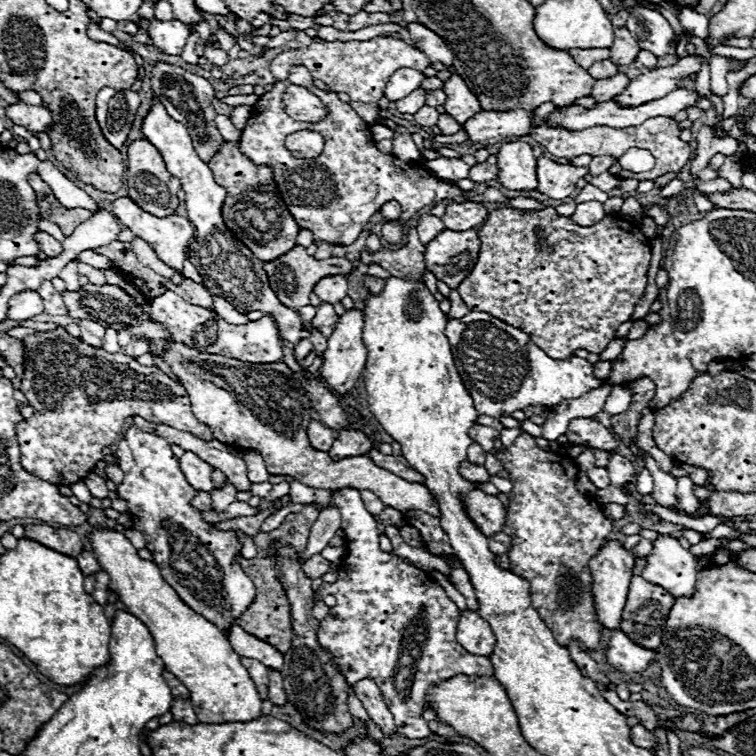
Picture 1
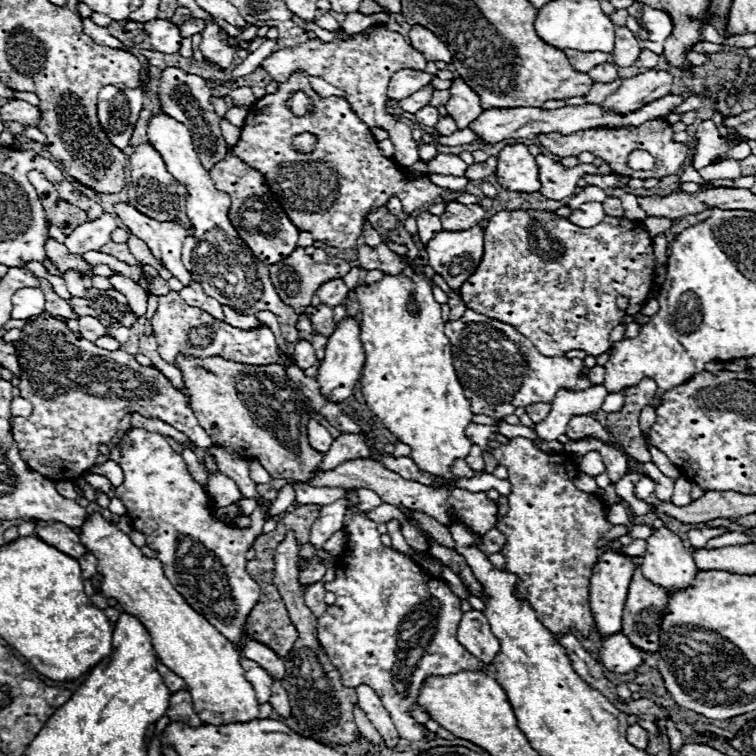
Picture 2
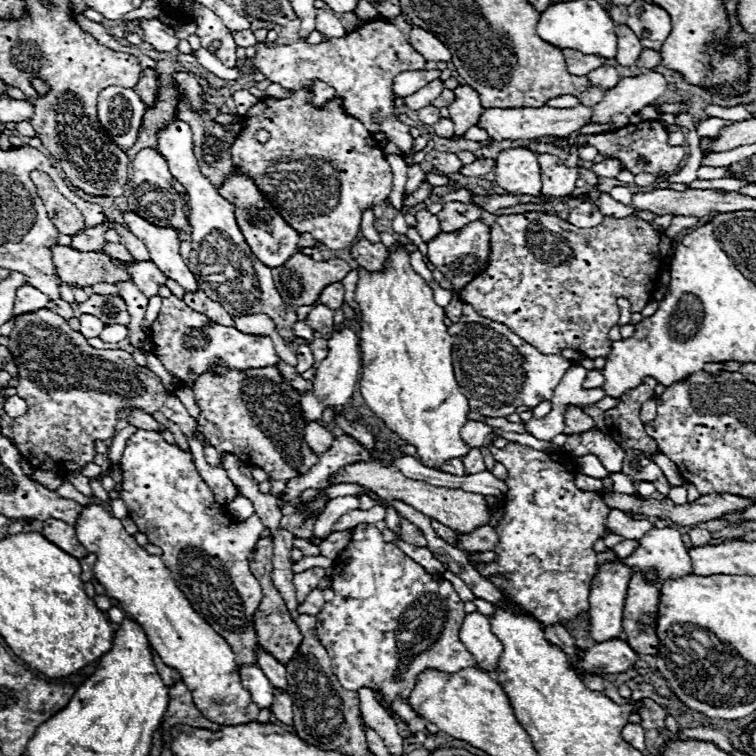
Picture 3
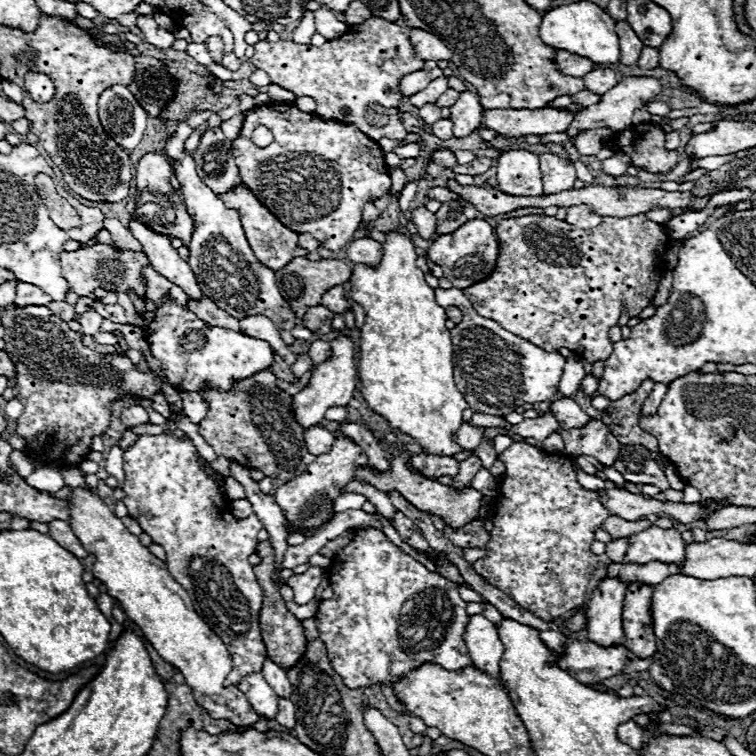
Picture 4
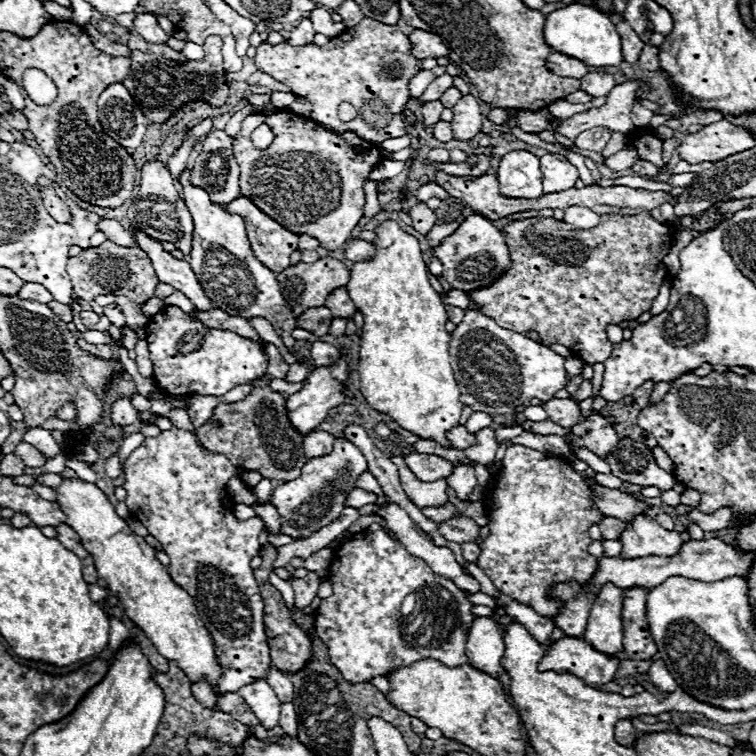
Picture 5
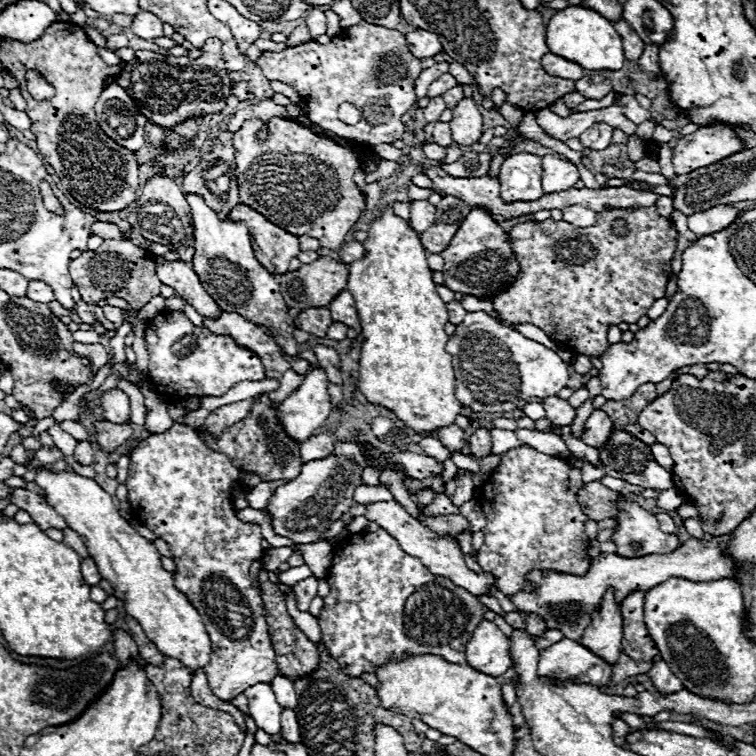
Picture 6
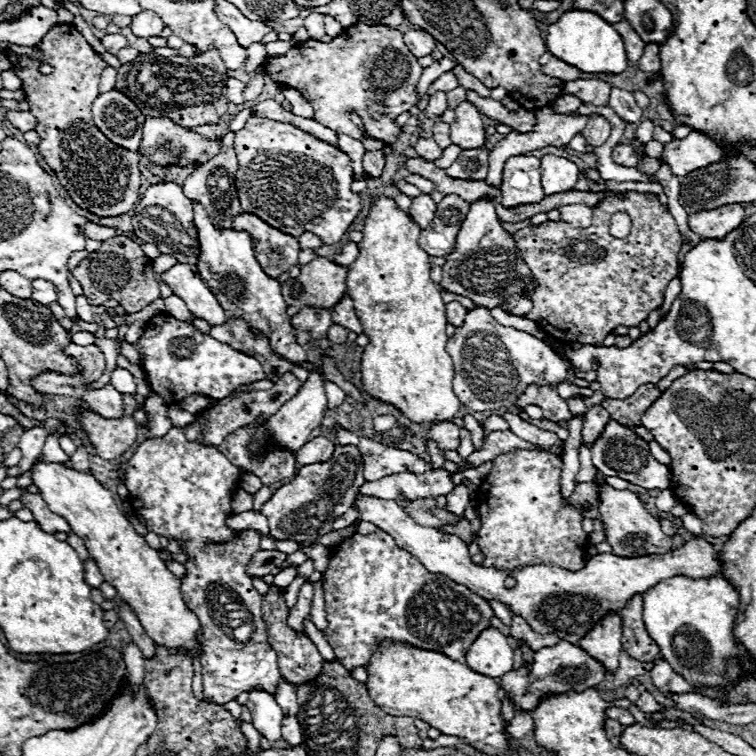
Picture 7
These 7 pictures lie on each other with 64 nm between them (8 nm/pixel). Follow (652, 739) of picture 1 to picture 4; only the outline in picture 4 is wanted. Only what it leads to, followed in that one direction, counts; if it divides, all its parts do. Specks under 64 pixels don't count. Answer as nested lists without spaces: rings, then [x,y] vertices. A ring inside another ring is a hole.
[[[634,720],[620,724],[616,734],[618,734],[618,740],[620,742],[626,742],[630,748],[636,748],[638,750],[642,746],[642,734],[644,734],[644,730]]]

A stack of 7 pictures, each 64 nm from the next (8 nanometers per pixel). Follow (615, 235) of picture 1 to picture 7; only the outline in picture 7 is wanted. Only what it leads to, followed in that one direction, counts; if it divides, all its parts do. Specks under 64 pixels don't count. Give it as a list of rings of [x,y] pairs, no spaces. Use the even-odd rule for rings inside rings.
[[[612,192],[610,196],[602,198],[602,200],[598,202],[598,206],[594,206],[592,210],[594,210],[594,222],[592,222],[592,226],[588,226],[588,228],[568,228],[568,230],[566,230],[566,222],[550,222],[550,220],[548,220],[548,222],[544,222],[542,226],[522,228],[520,232],[514,234],[516,246],[518,246],[518,250],[522,252],[522,258],[526,260],[528,268],[534,272],[532,276],[534,276],[536,282],[538,282],[538,288],[536,288],[536,292],[532,294],[534,308],[532,308],[532,312],[530,312],[526,318],[528,318],[528,320],[534,320],[546,334],[550,334],[552,338],[556,338],[558,342],[564,342],[564,344],[568,344],[568,342],[580,342],[580,344],[592,344],[592,346],[596,346],[596,344],[602,344],[602,340],[604,340],[604,338],[610,334],[610,330],[614,330],[616,326],[628,326],[628,328],[630,328],[630,326],[638,326],[642,320],[648,318],[648,314],[650,314],[652,310],[656,310],[656,308],[662,306],[662,302],[664,302],[664,290],[666,290],[668,282],[680,274],[678,252],[680,252],[680,246],[682,246],[682,236],[680,236],[680,232],[678,232],[678,226],[676,226],[674,218],[672,218],[668,206],[662,206],[656,194],[652,194],[652,192],[626,192],[626,196],[622,196],[620,192]],[[614,212],[628,212],[628,214],[630,214],[632,230],[630,230],[630,234],[628,234],[626,238],[614,238],[614,236],[610,236],[610,232],[608,232],[608,228],[610,228],[610,218],[612,218]]]

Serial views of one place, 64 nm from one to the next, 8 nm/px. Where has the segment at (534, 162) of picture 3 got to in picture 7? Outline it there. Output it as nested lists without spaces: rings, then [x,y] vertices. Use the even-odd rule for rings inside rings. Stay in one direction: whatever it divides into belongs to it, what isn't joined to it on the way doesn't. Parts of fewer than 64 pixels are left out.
[[[512,156],[506,160],[500,192],[504,208],[542,202],[544,192],[540,184],[540,158]]]

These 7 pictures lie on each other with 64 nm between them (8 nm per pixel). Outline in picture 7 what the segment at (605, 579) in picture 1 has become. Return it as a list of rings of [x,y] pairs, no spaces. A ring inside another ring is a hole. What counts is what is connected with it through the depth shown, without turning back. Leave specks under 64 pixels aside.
[[[618,614],[604,616],[598,626],[594,626],[578,646],[586,650],[592,658],[598,658],[606,666],[608,674],[614,674],[618,668],[620,652],[622,652],[622,618]]]

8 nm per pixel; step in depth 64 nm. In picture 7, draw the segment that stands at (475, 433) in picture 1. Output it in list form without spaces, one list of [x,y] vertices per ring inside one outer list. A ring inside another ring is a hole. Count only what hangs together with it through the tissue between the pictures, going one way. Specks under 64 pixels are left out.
[[[438,422],[428,428],[426,440],[434,440],[442,450],[456,450],[460,446],[460,428],[452,422]]]

